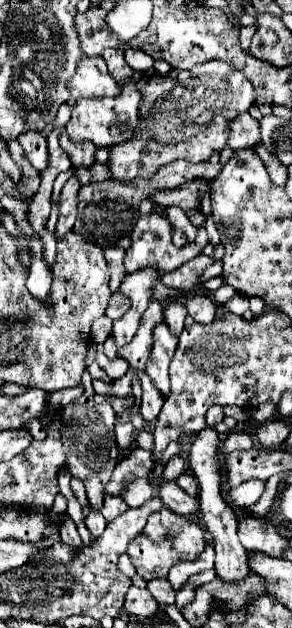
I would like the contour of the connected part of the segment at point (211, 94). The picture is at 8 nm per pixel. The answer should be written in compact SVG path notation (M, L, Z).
M209 61L189 71L171 69L167 75L143 77L137 81L137 89L143 95L139 113L145 113L145 119L139 121L139 127L133 133L133 139L121 145L109 147L107 165L111 169L111 179L121 183L131 183L137 177L153 177L161 165L177 161L177 159L185 159L189 163L201 163L209 159L213 151L221 151L225 147L229 121L233 121L239 113L247 111L255 99L253 85L245 79L245 75L223 61Z

